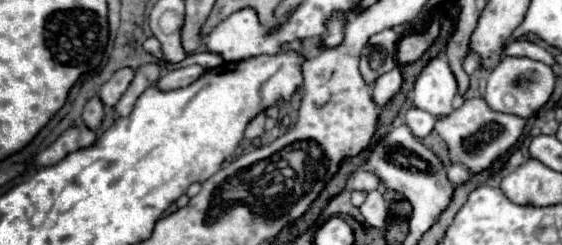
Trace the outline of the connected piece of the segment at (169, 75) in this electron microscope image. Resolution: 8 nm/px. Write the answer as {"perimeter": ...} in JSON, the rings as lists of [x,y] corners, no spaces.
{"perimeter":[[[194,64],[194,66],[186,66],[186,68],[180,68],[180,70],[172,70],[172,72],[166,72],[158,82],[156,82],[156,88],[162,88],[162,92],[170,92],[174,88],[186,88],[190,86],[194,80],[198,80],[198,76],[204,74],[204,68]]]}

